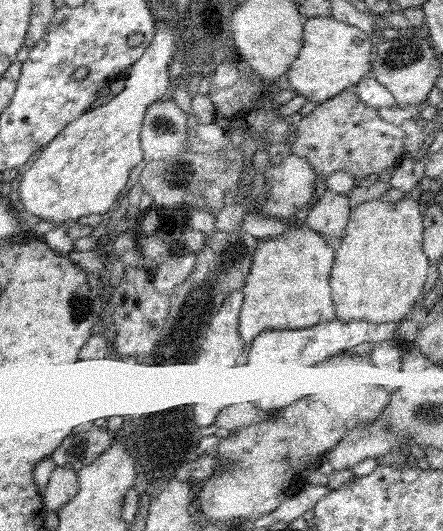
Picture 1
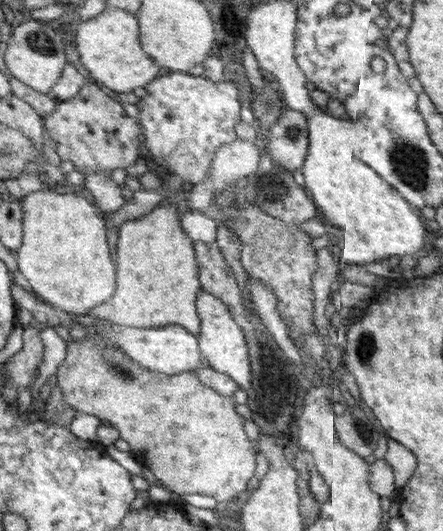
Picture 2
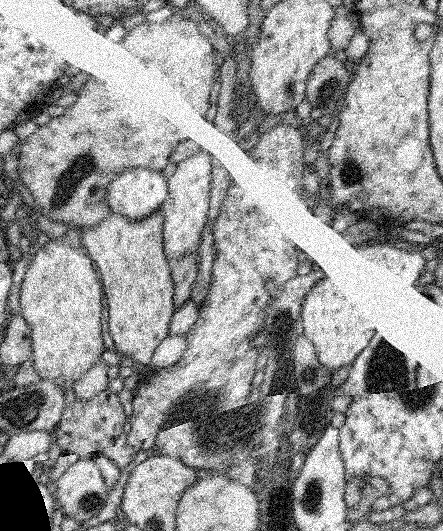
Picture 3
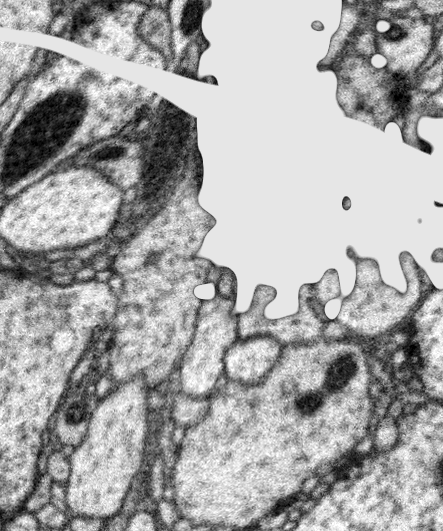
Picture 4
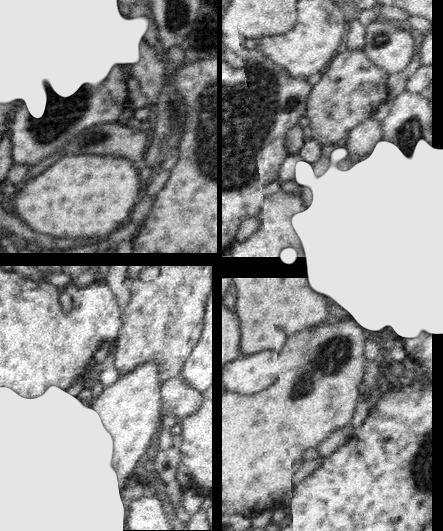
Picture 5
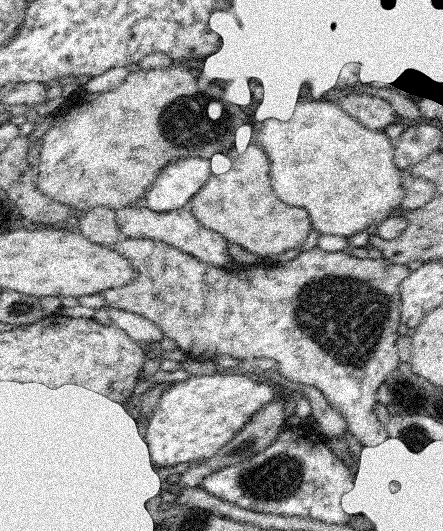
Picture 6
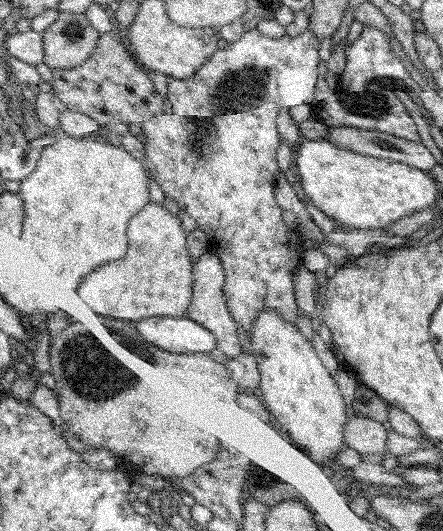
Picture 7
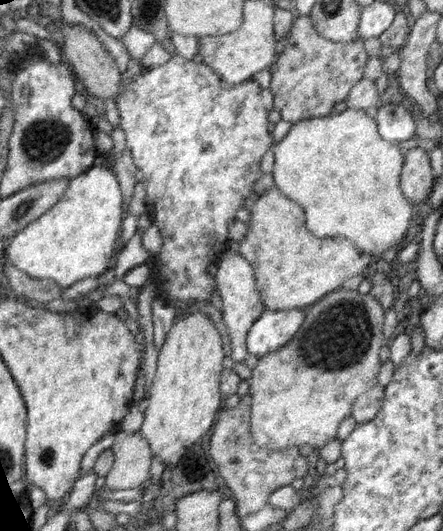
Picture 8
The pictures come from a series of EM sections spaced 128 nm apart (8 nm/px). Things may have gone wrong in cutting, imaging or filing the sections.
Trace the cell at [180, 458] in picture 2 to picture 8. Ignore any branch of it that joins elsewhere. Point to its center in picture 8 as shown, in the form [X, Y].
[301, 393]

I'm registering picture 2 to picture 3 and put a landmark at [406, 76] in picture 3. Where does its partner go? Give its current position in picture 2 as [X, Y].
[438, 420]

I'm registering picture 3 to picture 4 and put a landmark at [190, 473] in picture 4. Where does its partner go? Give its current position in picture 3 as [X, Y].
[198, 84]

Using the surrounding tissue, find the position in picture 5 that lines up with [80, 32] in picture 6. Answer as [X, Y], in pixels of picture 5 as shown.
[325, 513]

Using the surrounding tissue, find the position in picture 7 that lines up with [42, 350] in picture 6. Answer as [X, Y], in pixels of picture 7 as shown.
[380, 358]

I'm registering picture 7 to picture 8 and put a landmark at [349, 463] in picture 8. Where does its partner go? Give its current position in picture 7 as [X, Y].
[127, 493]

